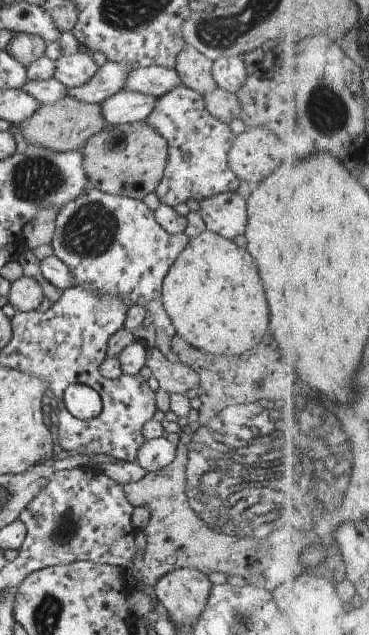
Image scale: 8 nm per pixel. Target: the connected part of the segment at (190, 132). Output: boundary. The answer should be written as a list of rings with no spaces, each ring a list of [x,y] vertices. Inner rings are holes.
[[[175,86],[157,97],[154,110],[145,123],[168,143],[166,168],[155,190],[162,205],[174,207],[187,200],[202,202],[220,193],[236,192],[241,180],[227,164],[227,156],[236,136],[228,123],[208,112],[204,96],[187,86]]]

